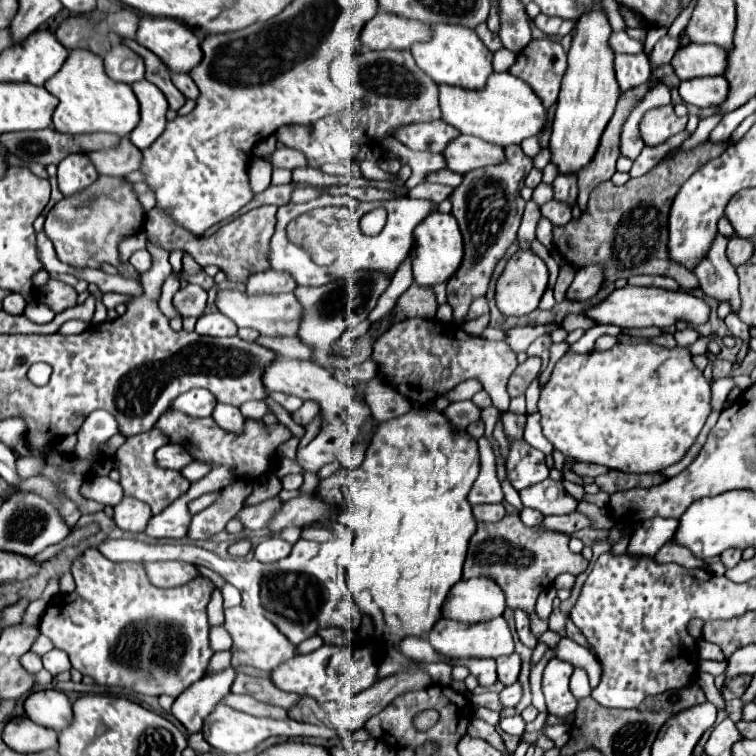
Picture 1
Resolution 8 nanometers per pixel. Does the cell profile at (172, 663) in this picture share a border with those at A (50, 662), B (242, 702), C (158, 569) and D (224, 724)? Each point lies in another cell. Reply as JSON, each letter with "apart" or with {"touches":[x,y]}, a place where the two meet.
{"A":{"touches":[67,655]},"B":"apart","C":{"touches":[164,587]},"D":"apart"}

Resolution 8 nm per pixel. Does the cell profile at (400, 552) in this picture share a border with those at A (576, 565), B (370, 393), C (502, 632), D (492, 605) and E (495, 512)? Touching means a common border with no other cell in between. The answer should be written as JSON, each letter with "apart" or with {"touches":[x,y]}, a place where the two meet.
{"A":{"touches":[467,549]},"B":{"touches":[395,416]},"C":{"touches":[432,626]},"D":{"touches":[446,596]},"E":{"touches":[473,514]}}

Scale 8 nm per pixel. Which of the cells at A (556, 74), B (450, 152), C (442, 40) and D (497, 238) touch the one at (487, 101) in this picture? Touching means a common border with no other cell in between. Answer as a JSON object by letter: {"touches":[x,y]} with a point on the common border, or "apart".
{"A":{"touches":[531,88]},"B":{"touches":[483,139]},"C":{"touches":[466,88]},"D":{"touches":[511,144]}}

